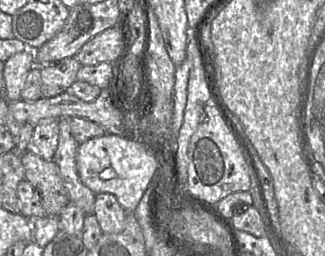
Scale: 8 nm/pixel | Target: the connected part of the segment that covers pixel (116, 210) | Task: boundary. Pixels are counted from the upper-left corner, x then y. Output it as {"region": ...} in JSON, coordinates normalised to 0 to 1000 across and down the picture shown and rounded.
{"region":[[[345,758],[295,762],[289,840],[317,910],[363,914],[385,891],[391,828]]]}

